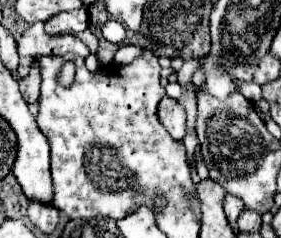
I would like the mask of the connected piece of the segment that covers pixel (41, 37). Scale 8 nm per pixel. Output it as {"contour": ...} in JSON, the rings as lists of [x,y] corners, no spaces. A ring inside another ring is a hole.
{"contour":[[[35,22],[33,26],[29,26],[21,40],[17,42],[19,48],[19,56],[23,58],[35,58],[35,56],[43,56],[43,54],[51,54],[51,56],[63,56],[67,52],[77,54],[81,58],[89,56],[89,48],[73,34],[61,34],[61,36],[49,36],[43,30],[43,22]]]}

